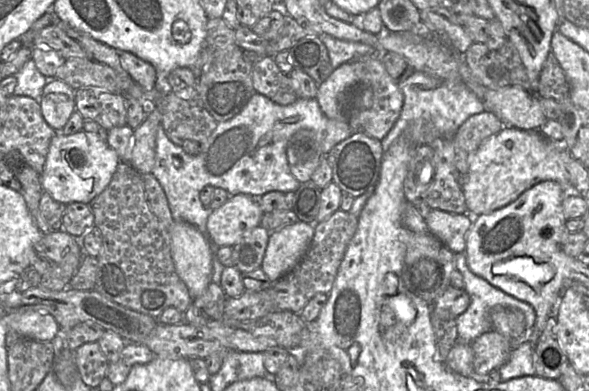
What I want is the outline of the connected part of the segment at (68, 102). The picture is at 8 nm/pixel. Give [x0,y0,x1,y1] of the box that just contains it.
[39,79,76,131]

